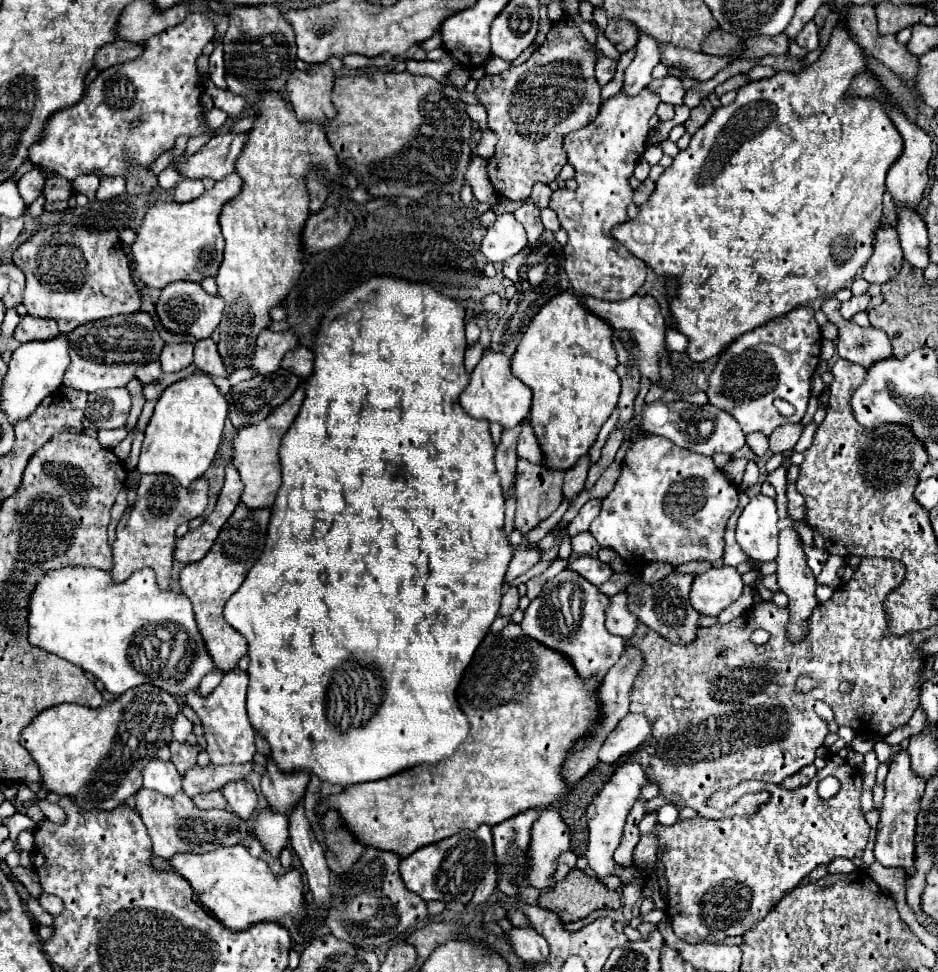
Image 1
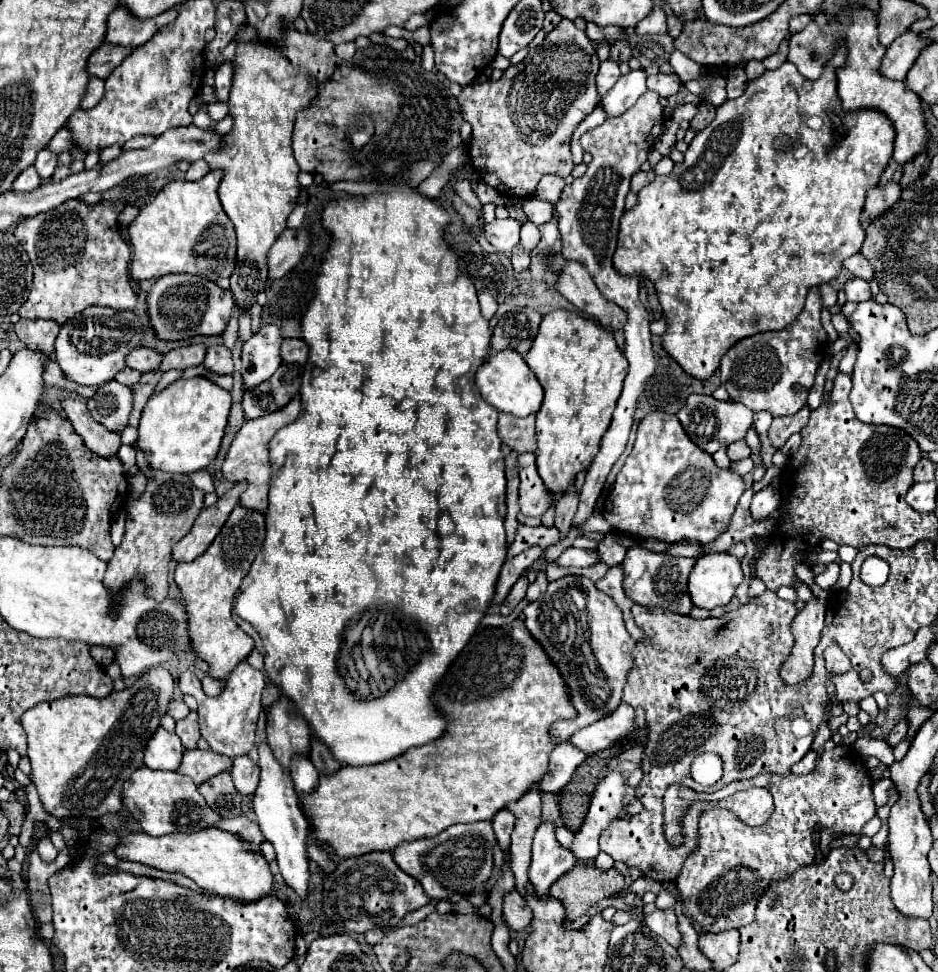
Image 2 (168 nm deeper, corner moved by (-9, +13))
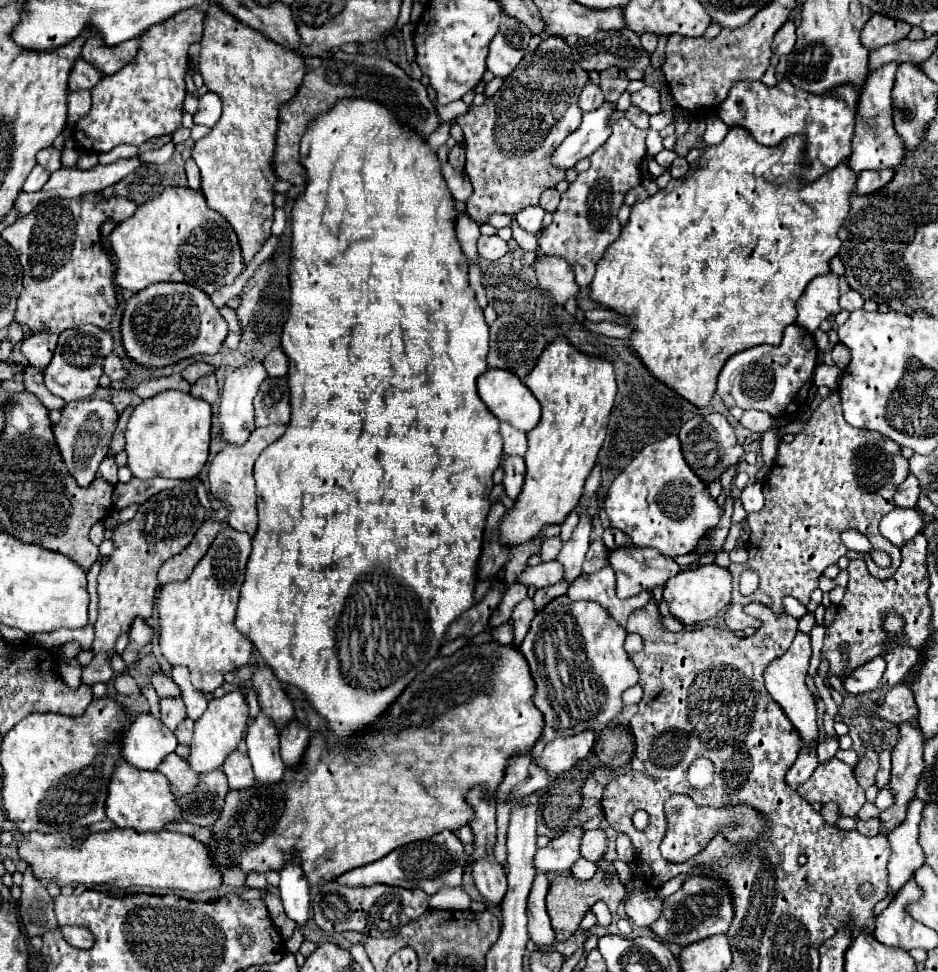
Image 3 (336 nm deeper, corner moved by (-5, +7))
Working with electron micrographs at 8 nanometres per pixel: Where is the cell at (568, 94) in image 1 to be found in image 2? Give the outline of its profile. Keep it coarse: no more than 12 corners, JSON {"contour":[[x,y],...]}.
{"contour":[[563,19],[455,97],[471,167],[509,197],[571,175],[597,51]]}

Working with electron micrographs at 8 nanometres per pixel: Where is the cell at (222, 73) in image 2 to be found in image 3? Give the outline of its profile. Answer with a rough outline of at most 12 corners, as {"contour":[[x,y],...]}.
{"contour":[[199,97],[195,123],[213,127],[221,117],[221,97]]}

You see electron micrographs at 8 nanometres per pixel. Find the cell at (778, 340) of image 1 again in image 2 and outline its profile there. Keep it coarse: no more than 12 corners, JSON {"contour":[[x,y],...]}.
{"contour":[[809,291],[783,331],[721,359],[729,397],[773,417],[807,403],[827,333]]}

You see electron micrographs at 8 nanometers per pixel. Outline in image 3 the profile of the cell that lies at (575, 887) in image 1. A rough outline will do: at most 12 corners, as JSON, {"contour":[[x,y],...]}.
{"contour":[[613,863],[591,879],[553,877],[547,913],[557,941],[577,931],[597,901],[615,913],[625,897]]}

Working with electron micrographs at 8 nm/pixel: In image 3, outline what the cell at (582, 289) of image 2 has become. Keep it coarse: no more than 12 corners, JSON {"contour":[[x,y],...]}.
{"contour":[[541,255],[539,285],[563,307],[579,297],[579,285],[565,259]]}

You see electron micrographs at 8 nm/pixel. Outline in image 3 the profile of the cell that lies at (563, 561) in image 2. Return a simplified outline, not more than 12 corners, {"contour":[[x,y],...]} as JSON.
{"contour":[[559,561],[527,567],[519,583],[549,587],[563,577]]}

